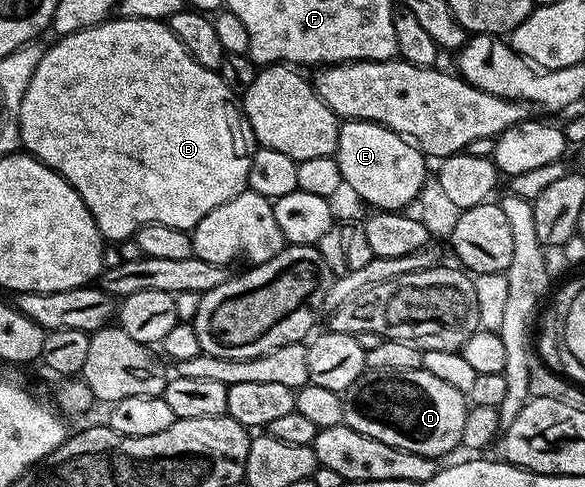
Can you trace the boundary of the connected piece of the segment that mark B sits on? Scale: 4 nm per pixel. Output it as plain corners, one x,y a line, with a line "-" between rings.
117,16
100,22
98,26
89,26
86,30
77,30
74,34
67,34
56,40
58,42
53,47
50,45
46,49
43,60
39,60
39,68
35,68
35,76
31,76
31,84
27,84
27,96
23,96
19,112
21,145
34,158
51,167
56,174
64,176
75,188
75,192
79,192
102,239
120,244
132,239
137,230
147,224
167,224
171,228
192,231
199,224
199,220
207,216
207,212
215,212
219,204
227,204
227,200
246,190
255,139
244,116
242,103
238,95
233,93
233,89
222,80
218,71
203,68
203,64
199,64
189,55
187,48
183,48
181,41
169,31
164,21

